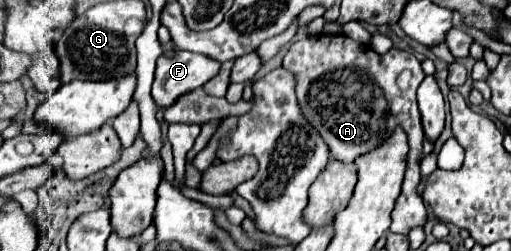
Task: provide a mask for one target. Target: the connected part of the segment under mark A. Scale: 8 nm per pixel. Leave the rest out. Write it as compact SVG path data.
M313 35L303 41L297 41L291 45L289 53L283 59L283 67L295 75L295 91L297 91L297 101L301 107L303 117L309 121L313 129L319 131L323 141L329 147L329 153L335 161L339 163L353 163L357 157L365 155L367 151L375 151L379 145L383 145L397 127L401 127L407 133L409 139L409 155L407 155L407 171L405 171L405 189L403 189L403 199L397 199L395 209L393 209L393 223L391 231L407 235L411 227L423 225L427 219L427 211L423 205L423 199L417 191L421 183L421 153L423 153L423 123L421 115L417 109L417 99L415 91L419 83L423 81L425 73L421 69L421 63L415 55L399 49L391 49L385 55L375 53L371 47L363 47L361 43L349 39L347 35Z

